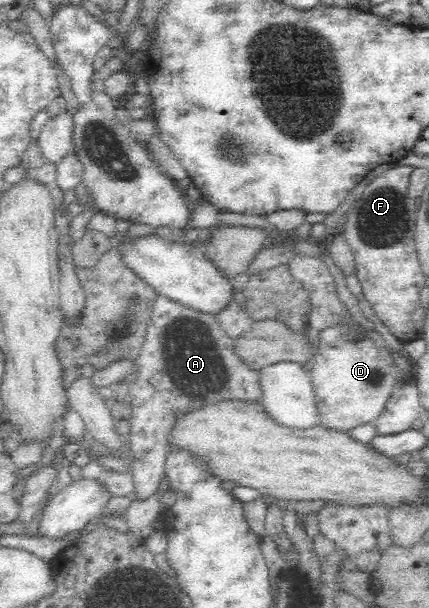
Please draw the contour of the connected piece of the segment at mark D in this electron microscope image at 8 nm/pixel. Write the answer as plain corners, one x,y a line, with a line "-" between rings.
333,325
318,334
318,351
308,378
319,422
343,432
374,422
391,398
394,387
401,382
395,368
373,341
347,325

